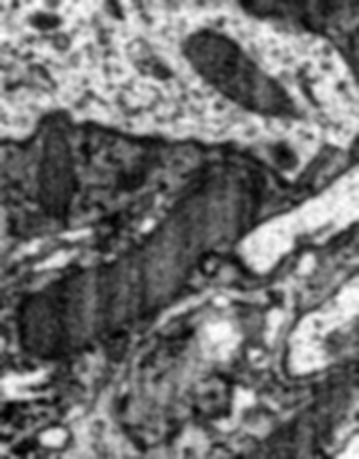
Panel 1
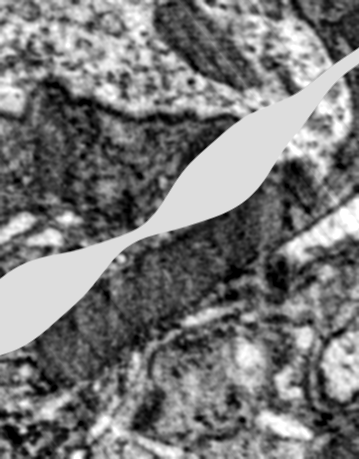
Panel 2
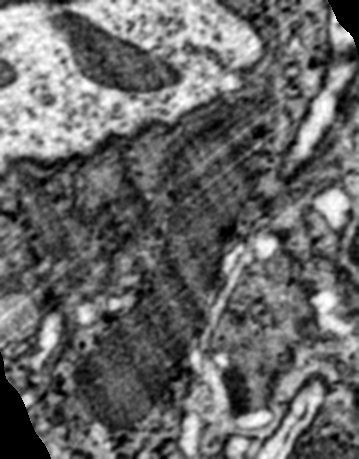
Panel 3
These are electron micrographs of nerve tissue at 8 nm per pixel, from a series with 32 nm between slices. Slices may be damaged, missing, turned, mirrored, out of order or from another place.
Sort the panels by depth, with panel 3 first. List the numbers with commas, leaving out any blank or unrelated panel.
3, 2, 1

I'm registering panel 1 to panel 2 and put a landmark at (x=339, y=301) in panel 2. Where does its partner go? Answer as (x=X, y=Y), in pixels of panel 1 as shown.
(x=318, y=284)

